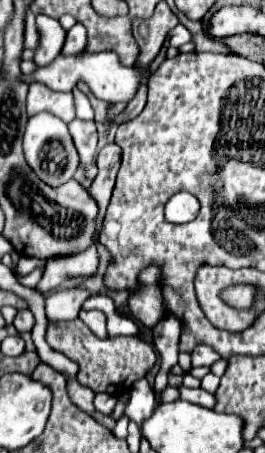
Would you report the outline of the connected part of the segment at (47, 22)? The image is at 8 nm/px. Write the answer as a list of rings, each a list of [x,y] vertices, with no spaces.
[[[36,16],[36,28],[40,34],[40,42],[38,42],[38,48],[34,50],[32,60],[36,66],[46,66],[60,54],[66,32],[58,20],[48,16]]]

